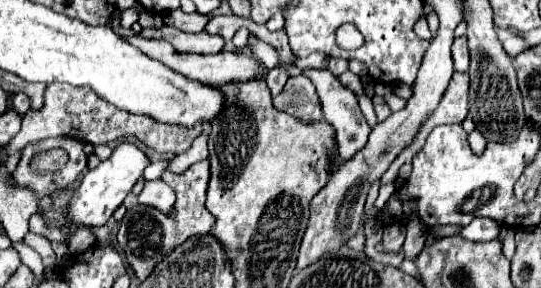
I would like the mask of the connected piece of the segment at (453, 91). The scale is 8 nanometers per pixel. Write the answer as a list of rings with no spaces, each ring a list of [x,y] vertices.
[[[455,72],[453,74],[453,79],[449,83],[449,89],[445,91],[437,111],[433,113],[433,117],[429,117],[429,121],[425,121],[425,125],[417,133],[415,141],[391,163],[387,173],[381,177],[381,185],[393,183],[397,179],[401,165],[411,163],[411,159],[415,157],[415,153],[419,153],[421,145],[425,143],[425,137],[429,135],[429,131],[433,127],[437,127],[439,123],[461,123],[467,117],[467,91],[469,91],[469,87],[470,76],[468,72]]]

